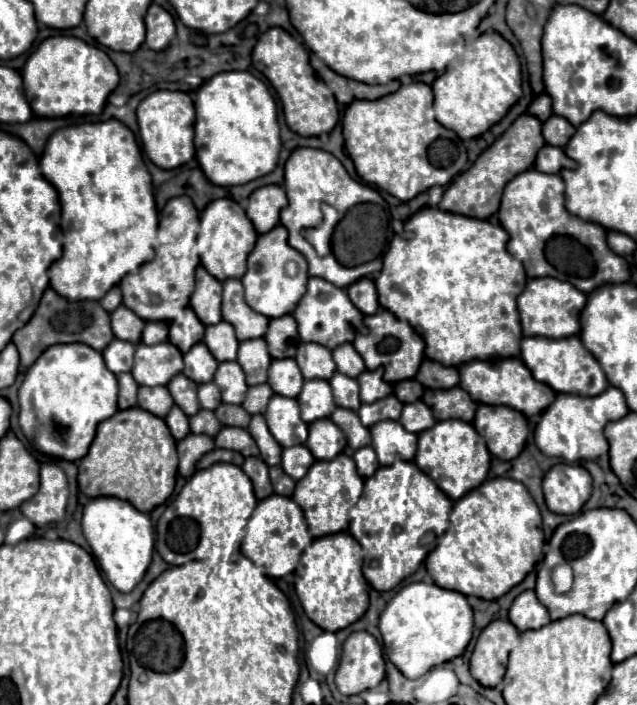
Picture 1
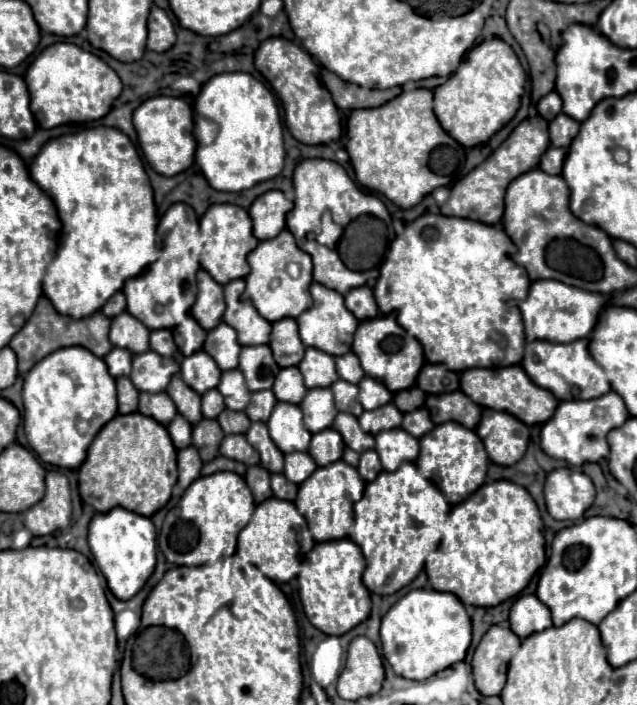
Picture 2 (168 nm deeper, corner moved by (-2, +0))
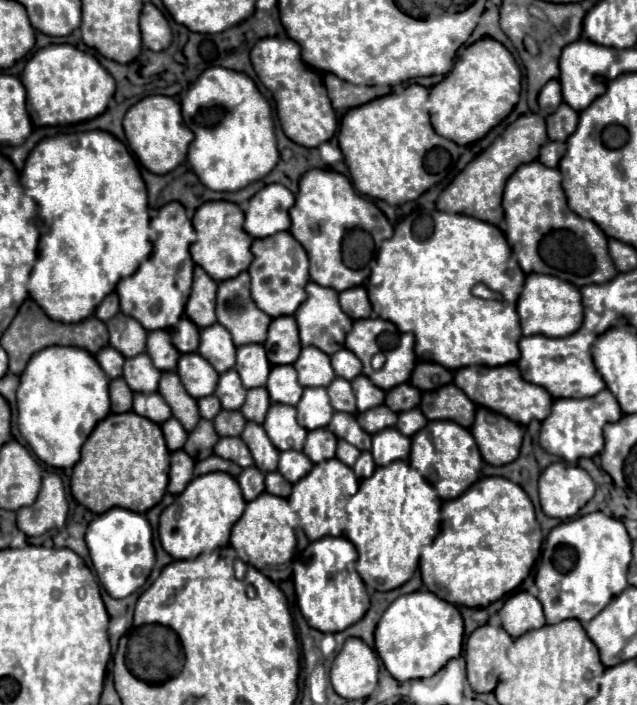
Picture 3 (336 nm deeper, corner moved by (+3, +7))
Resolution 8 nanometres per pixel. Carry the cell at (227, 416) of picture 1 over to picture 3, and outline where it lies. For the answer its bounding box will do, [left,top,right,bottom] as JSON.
[212,410,246,436]

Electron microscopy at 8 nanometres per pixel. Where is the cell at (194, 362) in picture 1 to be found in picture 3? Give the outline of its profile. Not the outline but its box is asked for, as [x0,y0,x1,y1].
[178,352,218,398]

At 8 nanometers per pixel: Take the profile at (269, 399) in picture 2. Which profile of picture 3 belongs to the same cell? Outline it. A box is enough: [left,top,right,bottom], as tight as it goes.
[240,388,270,424]

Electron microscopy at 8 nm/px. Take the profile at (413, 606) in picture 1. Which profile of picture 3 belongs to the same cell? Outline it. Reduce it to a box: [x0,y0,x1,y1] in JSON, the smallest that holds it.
[376,590,464,682]

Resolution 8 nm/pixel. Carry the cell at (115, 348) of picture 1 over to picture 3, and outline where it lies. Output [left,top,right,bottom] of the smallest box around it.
[96,346,124,380]

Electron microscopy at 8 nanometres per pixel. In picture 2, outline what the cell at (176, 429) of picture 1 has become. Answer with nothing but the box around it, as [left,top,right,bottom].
[167,413,191,449]

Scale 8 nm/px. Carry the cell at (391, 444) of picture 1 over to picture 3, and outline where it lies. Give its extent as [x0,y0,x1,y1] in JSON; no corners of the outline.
[372,428,410,466]

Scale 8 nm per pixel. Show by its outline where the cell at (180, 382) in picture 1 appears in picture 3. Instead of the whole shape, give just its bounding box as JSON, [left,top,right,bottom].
[158,372,200,432]

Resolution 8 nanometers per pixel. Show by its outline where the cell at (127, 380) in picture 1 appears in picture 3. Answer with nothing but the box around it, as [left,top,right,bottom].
[110,378,132,414]

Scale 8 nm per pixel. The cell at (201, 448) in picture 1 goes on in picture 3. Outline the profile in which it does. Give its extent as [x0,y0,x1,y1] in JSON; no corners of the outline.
[168,450,194,496]

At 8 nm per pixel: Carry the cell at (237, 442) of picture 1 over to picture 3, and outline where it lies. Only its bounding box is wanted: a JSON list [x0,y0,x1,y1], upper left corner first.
[214,438,254,468]

